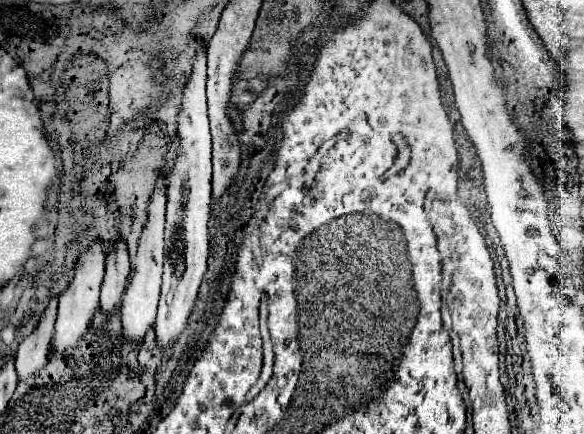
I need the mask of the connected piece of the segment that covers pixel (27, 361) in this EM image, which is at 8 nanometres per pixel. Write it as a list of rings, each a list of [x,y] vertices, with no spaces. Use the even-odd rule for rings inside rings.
[[[51,300],[35,332],[19,344],[19,350],[15,356],[19,380],[25,380],[45,368],[45,362],[49,360],[49,350],[51,350],[55,314],[57,314],[57,300]]]

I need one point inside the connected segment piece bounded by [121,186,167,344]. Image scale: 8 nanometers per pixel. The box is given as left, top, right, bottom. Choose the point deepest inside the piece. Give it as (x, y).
(140, 302)

